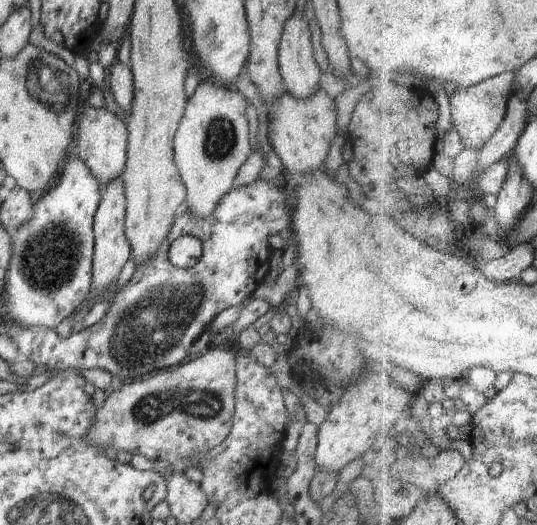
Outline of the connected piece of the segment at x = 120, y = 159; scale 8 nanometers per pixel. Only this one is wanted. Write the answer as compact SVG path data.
M88 106L83 114L78 117L76 125L76 156L97 177L100 184L106 185L108 181L115 180L125 170L127 158L128 130L124 121L116 114L105 108Z

